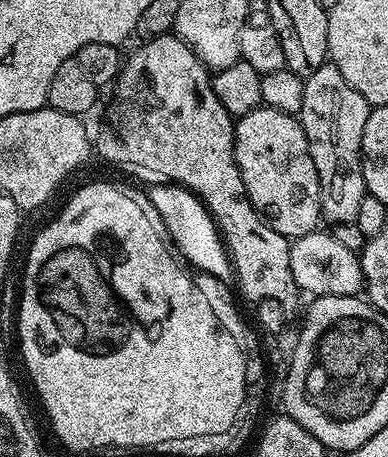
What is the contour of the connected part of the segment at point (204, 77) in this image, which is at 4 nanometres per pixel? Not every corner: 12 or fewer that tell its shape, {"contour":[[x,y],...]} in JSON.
{"contour":[[175,35],[120,66],[95,152],[204,202],[252,303],[292,311],[289,238]]}

